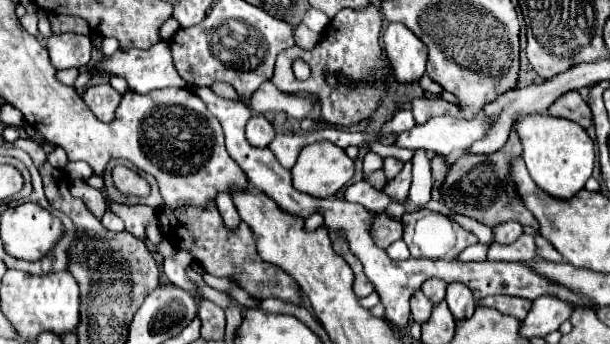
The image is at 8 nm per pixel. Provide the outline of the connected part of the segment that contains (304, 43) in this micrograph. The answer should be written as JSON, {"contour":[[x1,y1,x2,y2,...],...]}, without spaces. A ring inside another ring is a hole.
{"contour":[[299,25,295,29,295,43,301,49,313,49,319,43,319,39,321,39,321,35,315,33,315,31,311,31,311,29,307,29,305,25]]}

